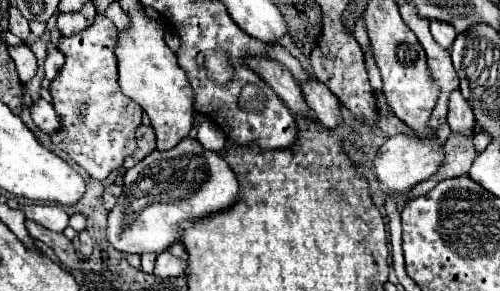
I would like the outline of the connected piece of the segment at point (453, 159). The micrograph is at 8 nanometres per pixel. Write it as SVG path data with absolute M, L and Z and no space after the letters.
M450 135L448 141L444 143L444 163L440 165L440 169L438 169L430 179L418 183L418 185L406 195L404 203L408 203L408 201L414 199L414 197L426 195L428 191L434 189L436 183L440 183L440 181L444 181L444 179L466 175L474 159L476 159L476 151L474 151L472 139L460 137L460 135Z

